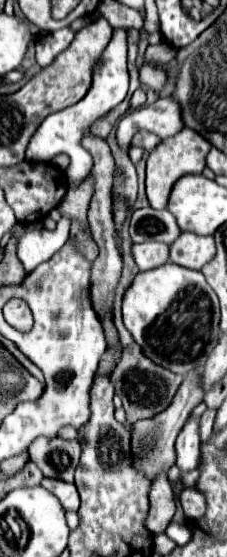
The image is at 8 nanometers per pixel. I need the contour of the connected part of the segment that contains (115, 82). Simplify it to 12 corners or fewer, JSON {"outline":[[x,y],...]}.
{"outline":[[124,27],[114,29],[86,97],[48,115],[26,161],[66,153],[68,188],[93,165],[82,129],[128,93]]}

